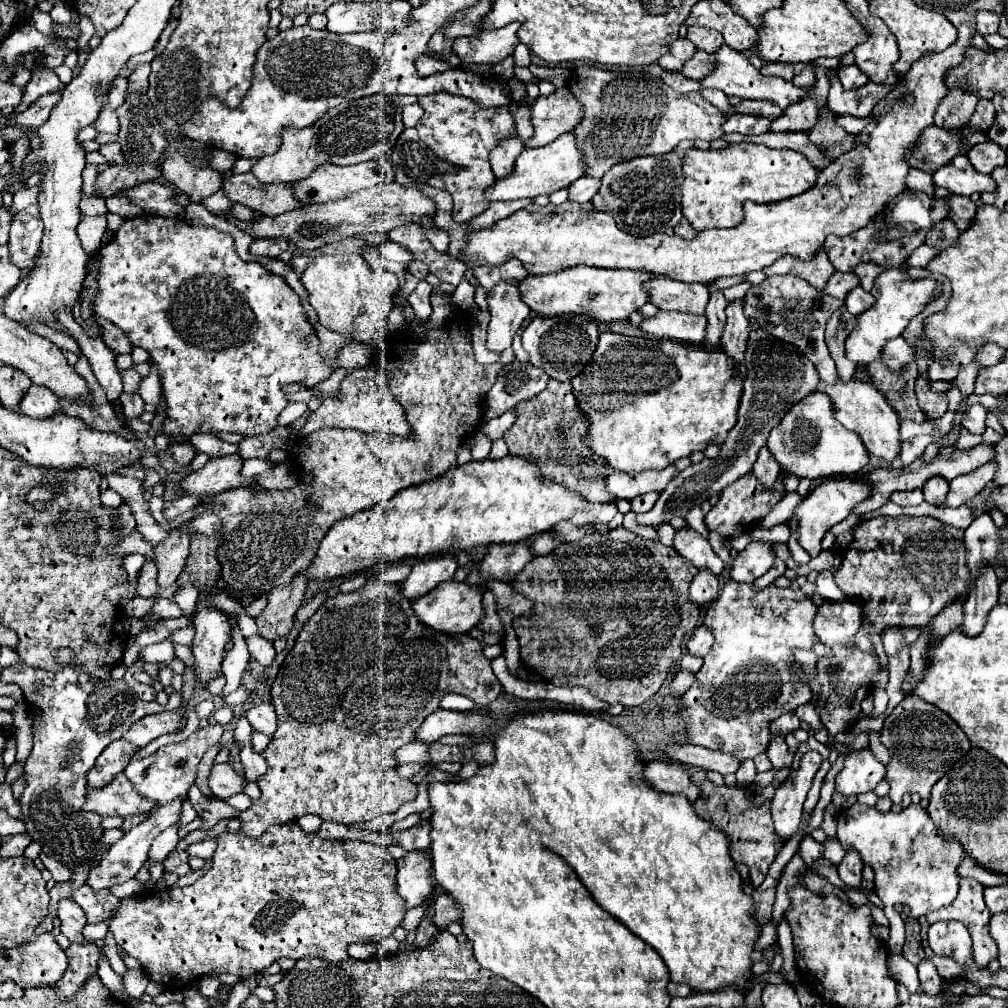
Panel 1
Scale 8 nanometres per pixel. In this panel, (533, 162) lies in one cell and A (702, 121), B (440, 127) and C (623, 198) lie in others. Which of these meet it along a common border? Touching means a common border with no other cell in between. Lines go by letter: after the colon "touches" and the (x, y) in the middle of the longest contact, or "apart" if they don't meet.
A: touches (581, 151)
B: touches (486, 190)
C: apart

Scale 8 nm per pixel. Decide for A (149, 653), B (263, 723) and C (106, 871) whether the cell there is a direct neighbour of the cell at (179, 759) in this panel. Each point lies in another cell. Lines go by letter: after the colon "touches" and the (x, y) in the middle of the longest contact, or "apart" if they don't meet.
A: apart
B: apart
C: touches (172, 801)

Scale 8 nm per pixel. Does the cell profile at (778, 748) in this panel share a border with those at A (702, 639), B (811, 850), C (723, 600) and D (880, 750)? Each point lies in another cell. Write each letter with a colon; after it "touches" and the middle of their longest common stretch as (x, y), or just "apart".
A: apart
B: apart
C: touches (769, 743)
D: apart

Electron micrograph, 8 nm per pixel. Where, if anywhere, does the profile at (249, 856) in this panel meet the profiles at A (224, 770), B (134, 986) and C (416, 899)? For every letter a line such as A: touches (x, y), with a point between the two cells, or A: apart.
A: apart
B: touches (146, 974)
C: touches (396, 887)

